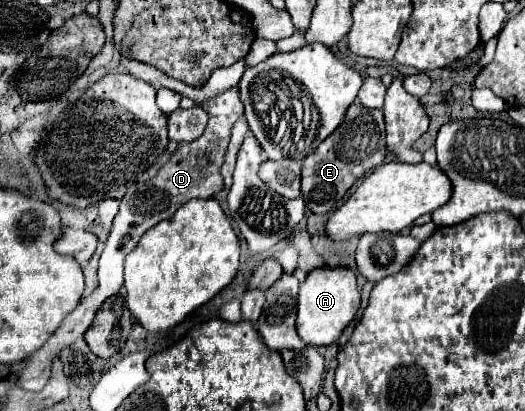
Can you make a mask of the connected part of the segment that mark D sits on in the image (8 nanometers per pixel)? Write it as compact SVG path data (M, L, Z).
M233 86L229 90L223 90L219 96L211 98L207 102L201 102L199 106L209 114L209 124L207 124L203 136L189 144L177 144L169 162L163 164L161 170L153 178L149 178L141 184L133 184L125 192L125 196L119 200L119 212L113 220L107 246L99 258L99 272L97 272L99 286L93 290L91 296L81 300L81 304L67 316L67 320L63 320L63 324L55 332L55 336L51 336L51 340L43 348L33 352L27 368L21 370L21 378L19 378L21 388L41 390L47 384L47 380L49 380L47 366L51 366L51 360L57 358L61 348L71 346L77 338L81 338L87 332L99 306L123 286L123 260L125 260L127 252L131 252L131 248L135 248L139 238L151 226L155 226L161 220L169 220L177 212L177 208L181 208L187 200L211 198L213 194L217 194L223 188L221 166L223 166L223 158L225 158L227 144L231 138L231 128L239 120L239 116L243 116L243 104L239 100L239 90L237 90L237 86Z

